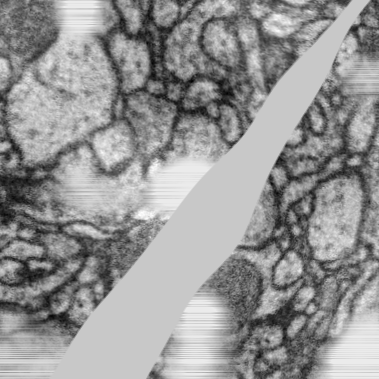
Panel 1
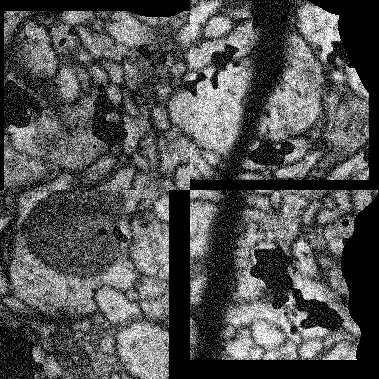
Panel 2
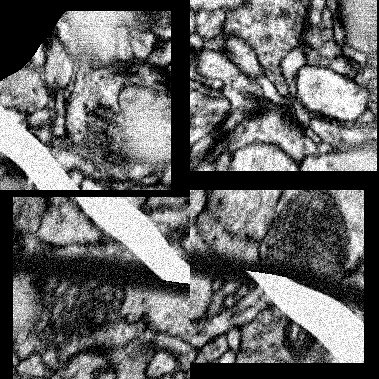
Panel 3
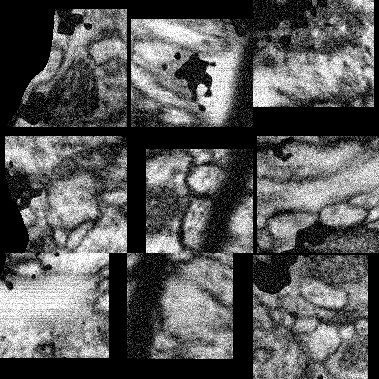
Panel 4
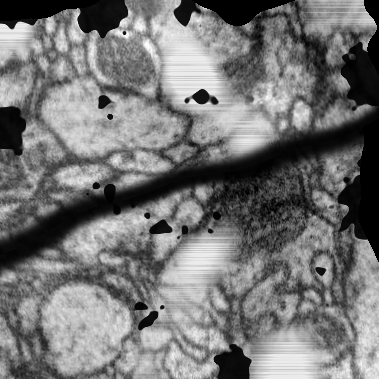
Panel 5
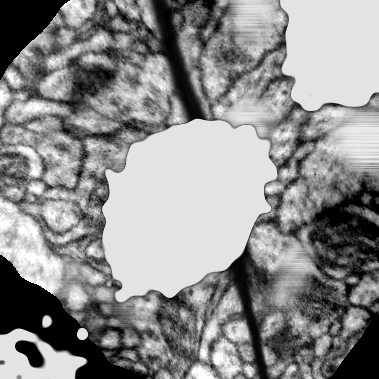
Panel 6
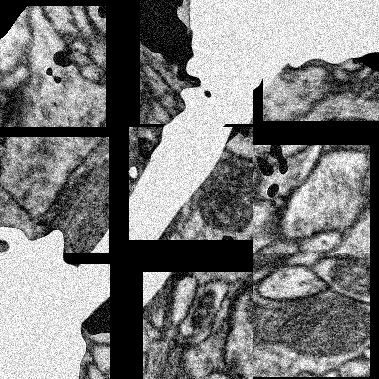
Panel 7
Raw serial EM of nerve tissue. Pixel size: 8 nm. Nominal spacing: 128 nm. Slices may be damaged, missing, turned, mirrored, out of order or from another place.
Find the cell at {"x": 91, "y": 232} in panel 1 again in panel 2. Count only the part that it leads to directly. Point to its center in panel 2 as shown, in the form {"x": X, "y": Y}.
{"x": 133, "y": 127}

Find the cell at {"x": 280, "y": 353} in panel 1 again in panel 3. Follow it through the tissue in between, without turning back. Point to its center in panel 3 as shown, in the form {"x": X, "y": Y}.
{"x": 324, "y": 221}

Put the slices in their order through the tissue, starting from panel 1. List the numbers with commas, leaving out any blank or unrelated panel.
1, 2, 3, 4, 5, 6, 7

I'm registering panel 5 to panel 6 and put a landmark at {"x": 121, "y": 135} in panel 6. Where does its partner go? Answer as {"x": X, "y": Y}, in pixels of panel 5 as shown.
{"x": 225, "y": 293}

